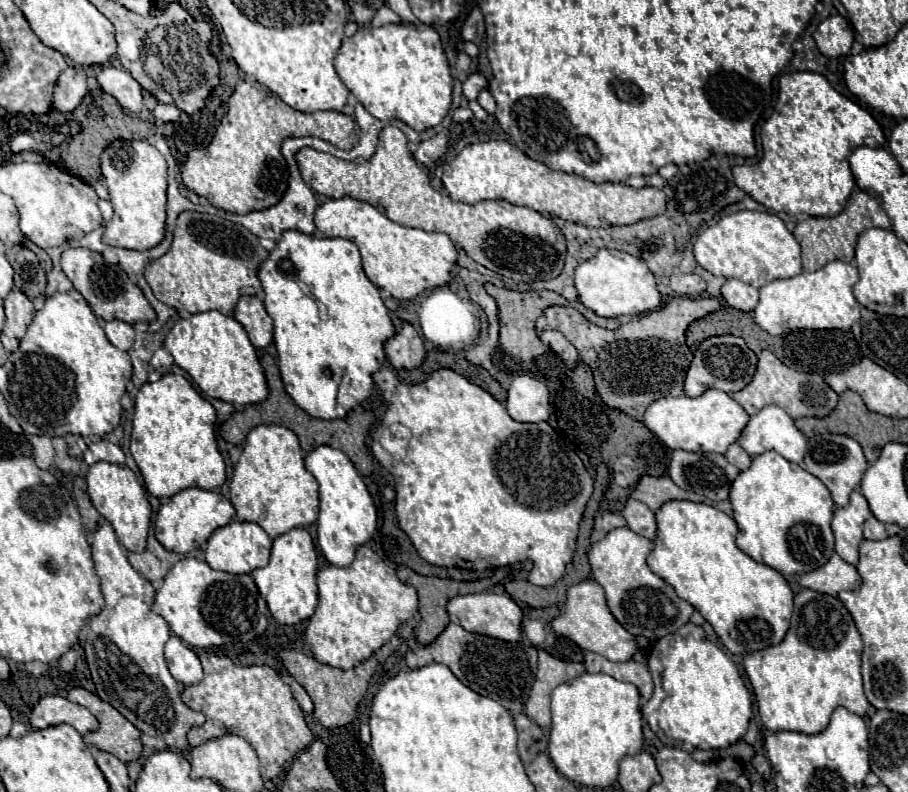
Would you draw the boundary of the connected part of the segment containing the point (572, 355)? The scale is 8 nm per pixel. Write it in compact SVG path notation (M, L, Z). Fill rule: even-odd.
M540 332L540 340L550 346L570 368L578 362L578 350L560 332Z

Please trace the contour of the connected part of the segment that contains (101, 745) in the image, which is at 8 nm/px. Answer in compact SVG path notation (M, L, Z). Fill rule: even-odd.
M72 688L68 692L68 698L76 704L86 706L98 720L98 728L84 736L86 744L110 752L122 762L130 762L140 756L140 730L136 730L116 708L84 688Z

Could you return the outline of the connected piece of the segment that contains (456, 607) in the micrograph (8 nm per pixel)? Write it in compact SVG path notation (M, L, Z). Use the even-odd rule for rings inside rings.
M490 592L482 594L466 594L466 596L454 596L448 600L446 606L448 614L458 620L458 624L474 634L484 634L490 638L506 640L506 642L518 642L520 640L520 620L522 620L522 610L520 606L510 598L510 596L498 596Z

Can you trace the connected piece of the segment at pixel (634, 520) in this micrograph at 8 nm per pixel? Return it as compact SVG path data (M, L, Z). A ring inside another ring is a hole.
M632 498L626 500L626 506L622 510L624 520L628 522L628 528L648 540L654 540L656 536L656 522L654 522L654 512L644 506L642 502L636 502Z

